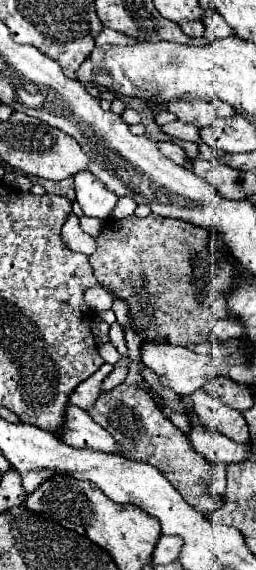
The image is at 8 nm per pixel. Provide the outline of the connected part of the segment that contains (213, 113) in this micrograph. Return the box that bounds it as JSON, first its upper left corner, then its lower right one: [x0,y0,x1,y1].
[168,99,236,129]

